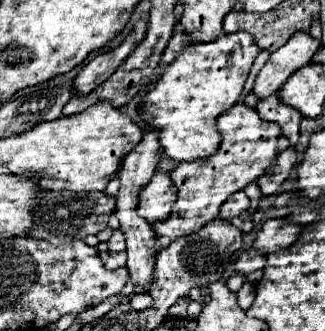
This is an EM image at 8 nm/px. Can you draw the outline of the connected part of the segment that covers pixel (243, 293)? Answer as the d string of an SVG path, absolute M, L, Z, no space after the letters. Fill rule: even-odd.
M246 281L237 292L237 300L240 307L246 311L255 299L255 289L251 283Z

